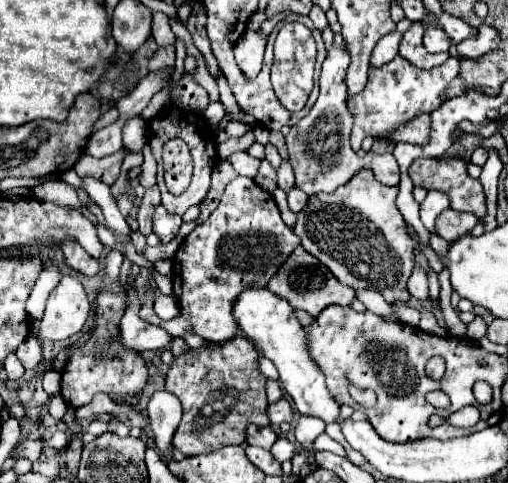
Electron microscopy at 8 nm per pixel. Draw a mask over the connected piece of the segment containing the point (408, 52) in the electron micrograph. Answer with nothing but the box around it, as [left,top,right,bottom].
[398,22,450,68]

